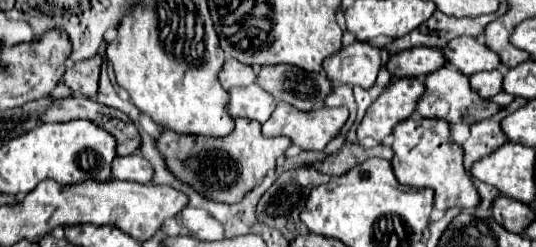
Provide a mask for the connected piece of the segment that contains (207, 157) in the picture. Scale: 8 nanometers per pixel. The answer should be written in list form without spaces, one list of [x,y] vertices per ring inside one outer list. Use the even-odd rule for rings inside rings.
[[[245,118],[235,120],[235,130],[225,140],[193,140],[193,136],[177,136],[175,132],[165,132],[165,128],[161,132],[157,148],[165,156],[169,170],[203,196],[221,202],[241,200],[249,188],[253,188],[269,170],[275,168],[277,158],[285,156],[285,150],[291,146],[291,140],[285,136],[265,138],[261,134],[261,124]]]

